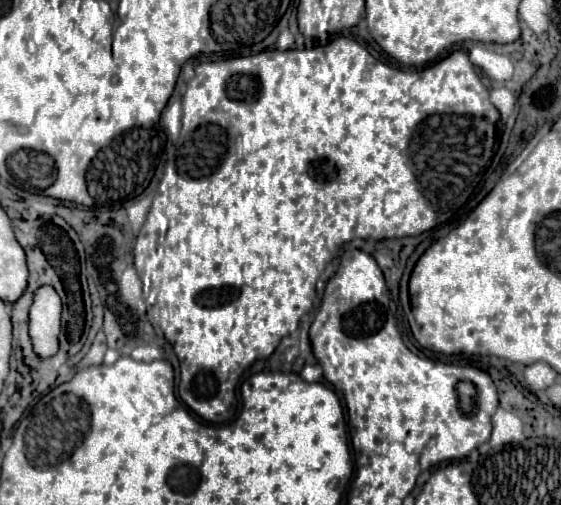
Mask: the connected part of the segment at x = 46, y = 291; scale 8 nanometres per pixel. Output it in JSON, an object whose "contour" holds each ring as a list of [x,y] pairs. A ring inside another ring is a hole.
{"contour":[[[43,284],[33,292],[33,304],[29,308],[29,338],[33,352],[39,358],[51,358],[59,352],[59,332],[61,332],[61,298],[53,286]]]}

